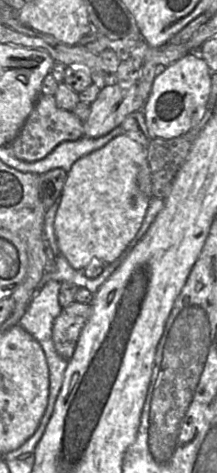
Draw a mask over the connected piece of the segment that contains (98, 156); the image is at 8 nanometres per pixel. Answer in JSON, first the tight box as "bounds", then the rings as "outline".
{"bounds":[54,134,151,270],"outline":[[[121,134],[100,149],[78,159],[67,172],[54,219],[54,233],[60,254],[74,269],[83,270],[92,261],[105,264],[115,261],[136,236],[151,201],[137,183],[139,169],[144,164],[148,164],[147,148]]]}

